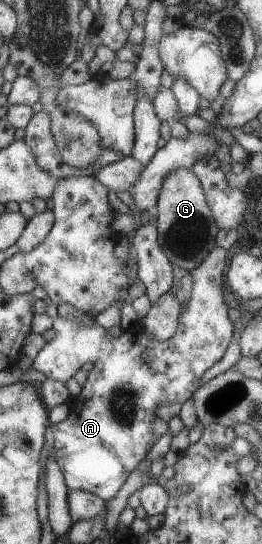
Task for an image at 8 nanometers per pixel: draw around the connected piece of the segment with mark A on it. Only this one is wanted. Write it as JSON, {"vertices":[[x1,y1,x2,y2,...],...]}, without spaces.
{"vertices":[[216,247,203,259,203,264,200,267,197,267,194,271,191,271,190,274,193,276,193,290,191,291,191,297,188,302,181,304,181,310,179,311,179,317,177,317,177,332,172,340,159,341,159,339,153,339,149,333,145,333,143,325,139,321,136,321,128,330,124,332,119,337,114,337,110,334,109,329,101,327,96,321,96,317,85,313,87,317,83,319,83,323,79,323,77,319,62,319,57,317,52,319,53,326,55,330,55,338,50,342,46,343,45,347,37,353,37,357,33,359,32,369,35,369,43,373,48,379,51,380,61,380,61,381,70,381,74,374,81,368,85,363,93,363,93,369,89,373,89,378,84,387,79,390,79,403,80,405,73,405,73,411,69,413,67,419,61,421,61,423,51,424,51,429,53,429,53,435,55,436,55,458,59,468,63,471,64,481,67,485,67,488,71,491,87,491,97,495,100,499,103,499,105,502,109,502,118,492,121,490,122,486,127,481,131,472,133,472,139,463,147,457,151,446,158,440,152,432,152,426,154,424,154,418,158,417,155,413,157,409,157,403,179,403,183,405,186,401,191,399,195,394,195,391,201,387,201,377,203,373,215,365,217,361,220,361,221,358,225,355,231,339,233,339,233,322,229,319,229,305,225,303,225,291,228,291,226,285,226,271,229,265,229,260,232,256,232,252,222,249,221,247]]}

